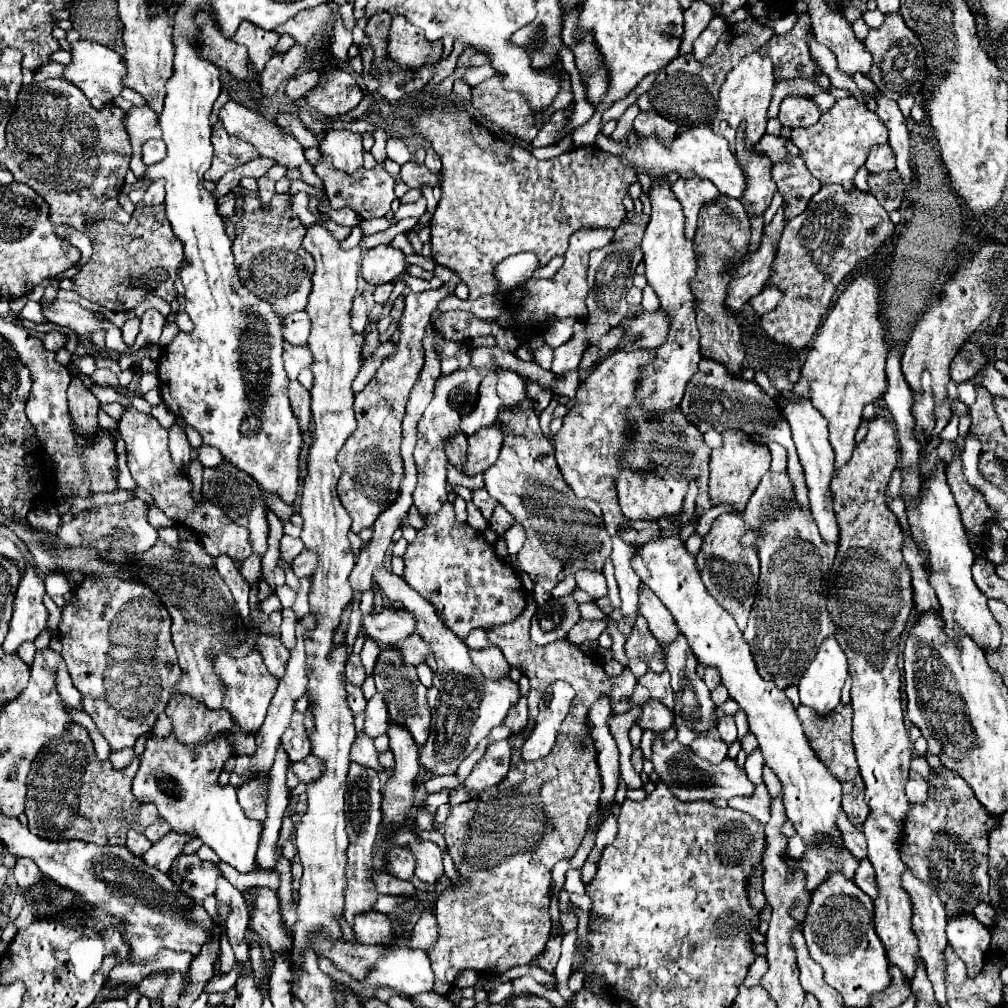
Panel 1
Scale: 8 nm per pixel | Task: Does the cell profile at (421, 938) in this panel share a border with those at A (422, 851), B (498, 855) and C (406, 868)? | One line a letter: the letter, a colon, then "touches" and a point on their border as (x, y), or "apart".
A: apart
B: touches (437, 933)
C: apart

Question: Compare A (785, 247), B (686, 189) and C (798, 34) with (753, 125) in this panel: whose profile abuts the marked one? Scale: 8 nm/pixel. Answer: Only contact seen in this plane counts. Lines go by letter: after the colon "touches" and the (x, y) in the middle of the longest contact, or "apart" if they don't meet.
A: apart
B: apart
C: touches (771, 61)

